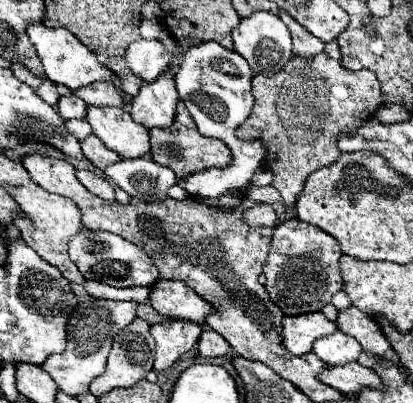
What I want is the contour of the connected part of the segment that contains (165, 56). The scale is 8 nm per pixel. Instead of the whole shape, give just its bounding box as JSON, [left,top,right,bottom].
[125,39,171,83]

